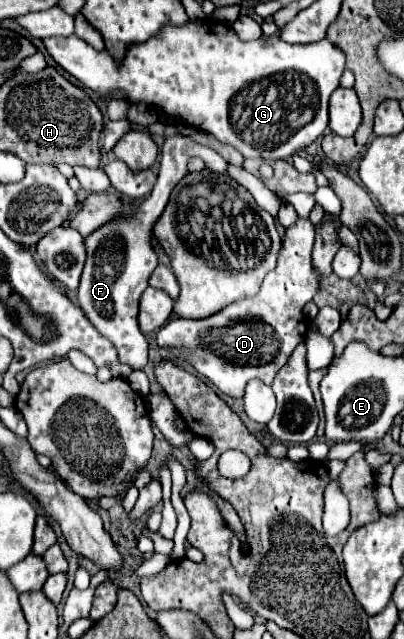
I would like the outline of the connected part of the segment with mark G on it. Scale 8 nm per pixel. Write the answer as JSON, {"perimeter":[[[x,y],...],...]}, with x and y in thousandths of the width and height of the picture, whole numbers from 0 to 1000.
{"perimeter":[[[505,30],[500,36],[490,33],[470,33],[460,39],[446,39],[446,42],[426,42],[426,39],[411,39],[386,58],[376,58],[366,67],[342,67],[342,70],[327,70],[317,74],[317,83],[312,83],[312,92],[302,102],[287,102],[282,92],[272,92],[267,80],[238,80],[228,70],[218,70],[213,64],[203,64],[198,58],[188,55],[173,55],[173,58],[114,58],[104,61],[109,64],[109,74],[114,80],[124,83],[124,89],[168,114],[178,117],[193,130],[203,130],[208,136],[238,142],[243,149],[262,152],[267,142],[277,139],[297,139],[317,149],[317,155],[327,161],[361,161],[381,171],[391,171],[396,177],[406,177],[421,189],[436,189],[436,192],[460,192],[460,196],[475,196],[495,205],[510,205],[510,208],[525,208],[540,221],[550,224],[564,224],[574,230],[584,230],[604,246],[649,246],[649,249],[718,249],[723,243],[733,243],[738,236],[757,233],[762,227],[772,227],[797,208],[802,202],[812,199],[812,155],[822,149],[822,142],[842,133],[842,121],[851,114],[851,99],[856,99],[856,89],[851,83],[842,80],[842,74],[832,74],[827,67],[817,67],[812,61],[797,61],[797,64],[782,64],[782,67],[762,67],[762,70],[718,70],[718,67],[703,67],[693,61],[678,61],[678,58],[649,58],[649,61],[634,61],[634,64],[594,64],[589,55],[579,52],[579,45],[569,39],[554,39],[554,36],[535,36],[530,30]]]}

